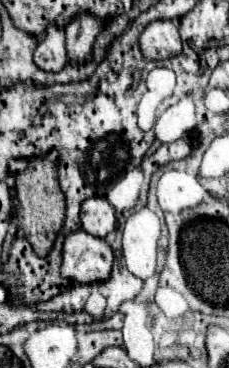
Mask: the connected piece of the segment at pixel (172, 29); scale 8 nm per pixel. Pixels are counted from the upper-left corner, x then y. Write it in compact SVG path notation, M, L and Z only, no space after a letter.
M157 20L151 22L141 38L141 52L147 60L167 60L181 52L181 38L179 28L171 20Z

